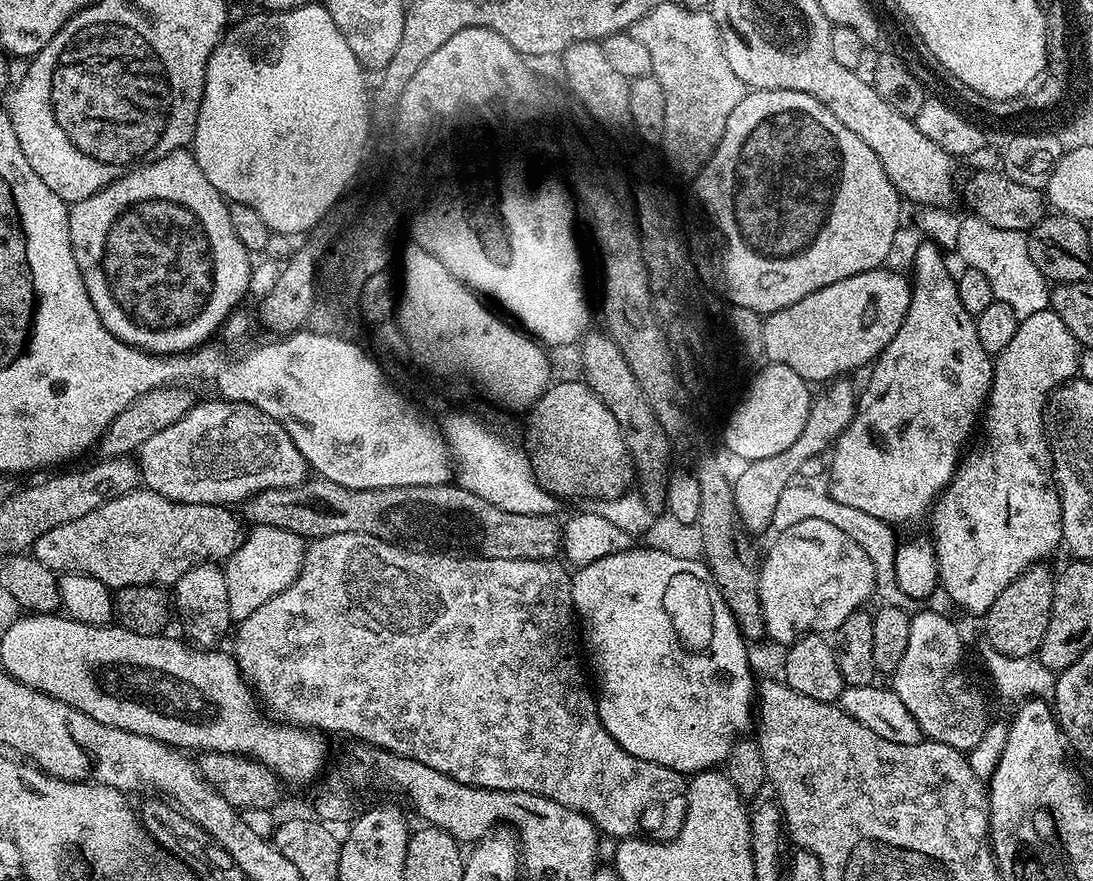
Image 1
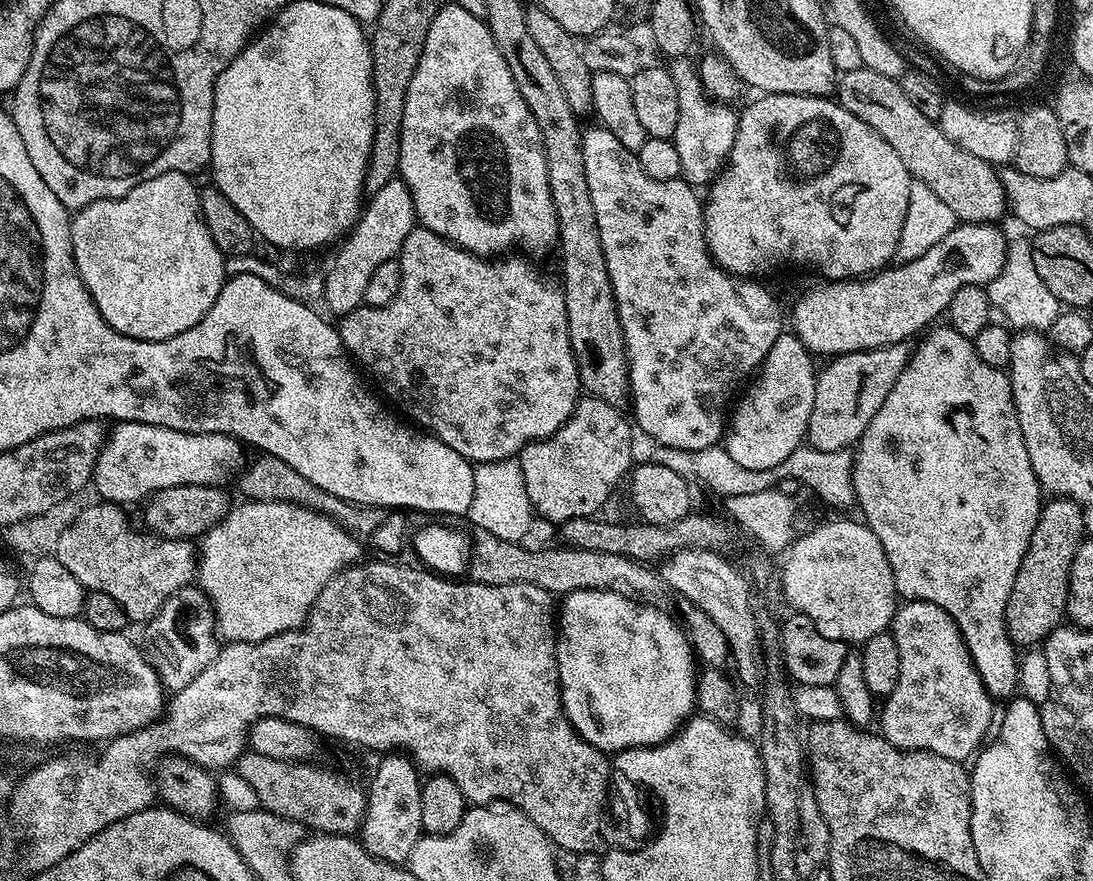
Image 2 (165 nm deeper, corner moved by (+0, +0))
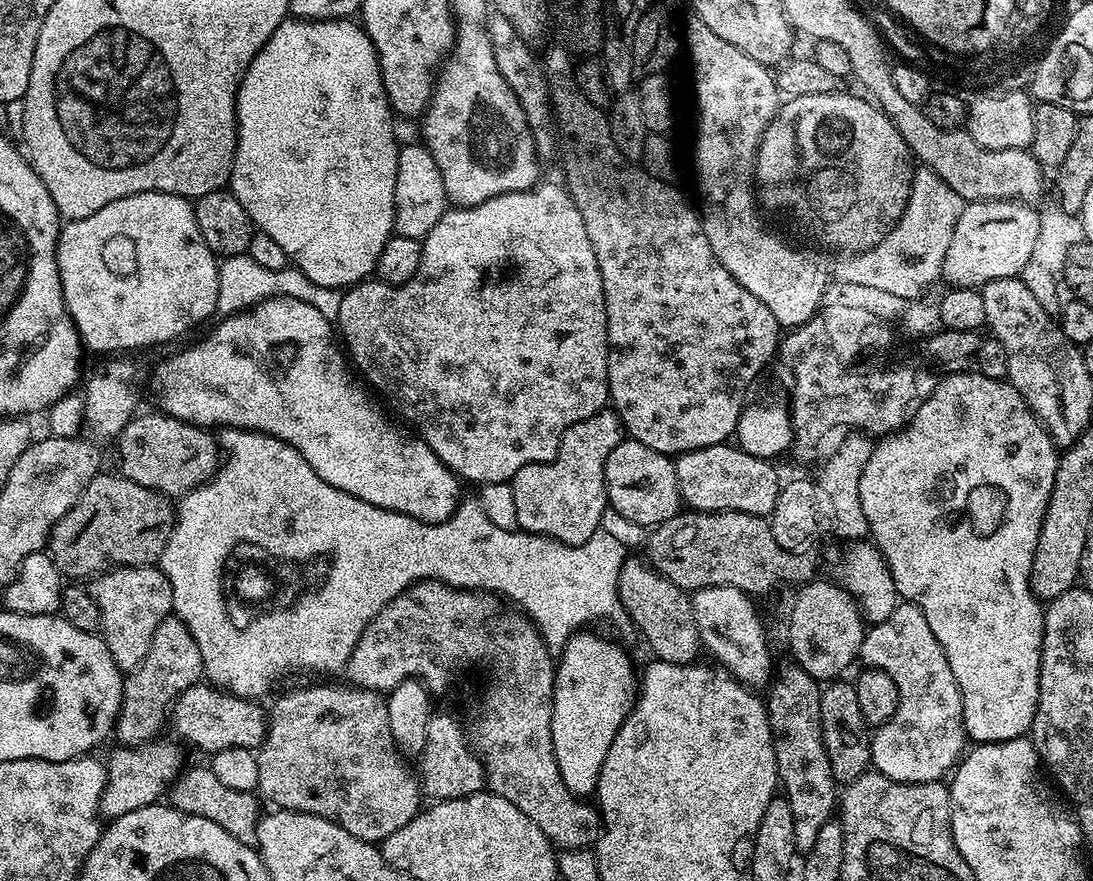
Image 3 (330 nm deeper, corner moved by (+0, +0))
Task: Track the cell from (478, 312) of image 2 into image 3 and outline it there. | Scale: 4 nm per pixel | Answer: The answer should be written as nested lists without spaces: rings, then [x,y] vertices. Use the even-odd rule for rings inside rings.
[[[538,182],[534,187],[521,192],[498,194],[498,198],[490,198],[473,208],[449,207],[442,218],[434,222],[434,230],[424,236],[422,262],[418,262],[418,274],[414,274],[410,282],[384,284],[380,280],[369,278],[354,284],[341,295],[338,314],[334,317],[351,363],[358,372],[360,367],[359,375],[373,389],[376,387],[413,424],[411,427],[420,439],[427,442],[430,450],[438,454],[441,462],[455,476],[467,483],[469,480],[475,486],[507,484],[514,474],[518,474],[518,470],[522,470],[522,466],[550,462],[558,454],[562,434],[566,434],[566,430],[570,430],[574,422],[586,422],[590,414],[603,412],[610,404],[606,302],[598,258],[594,254],[590,234],[586,234],[586,222],[582,214],[578,214],[578,206],[574,206],[567,187],[560,182],[544,183]]]

